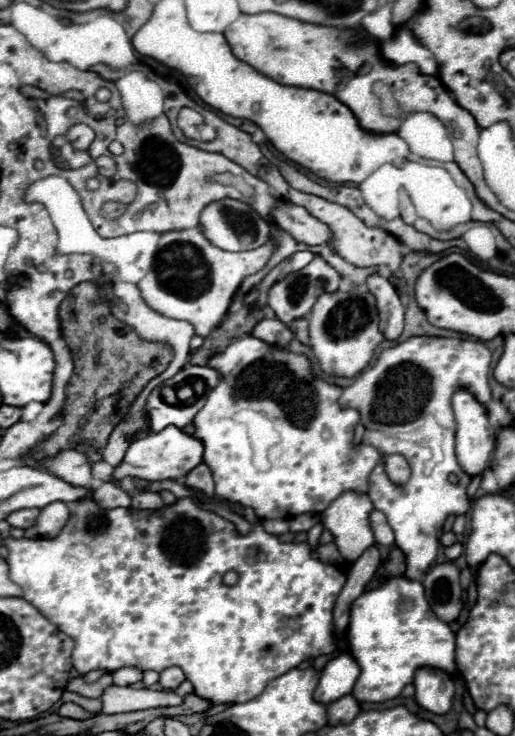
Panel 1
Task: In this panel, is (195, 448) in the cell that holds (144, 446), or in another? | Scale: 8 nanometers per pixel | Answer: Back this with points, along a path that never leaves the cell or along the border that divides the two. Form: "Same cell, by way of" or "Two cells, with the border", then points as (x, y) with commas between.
Same cell, by way of (164, 436)

